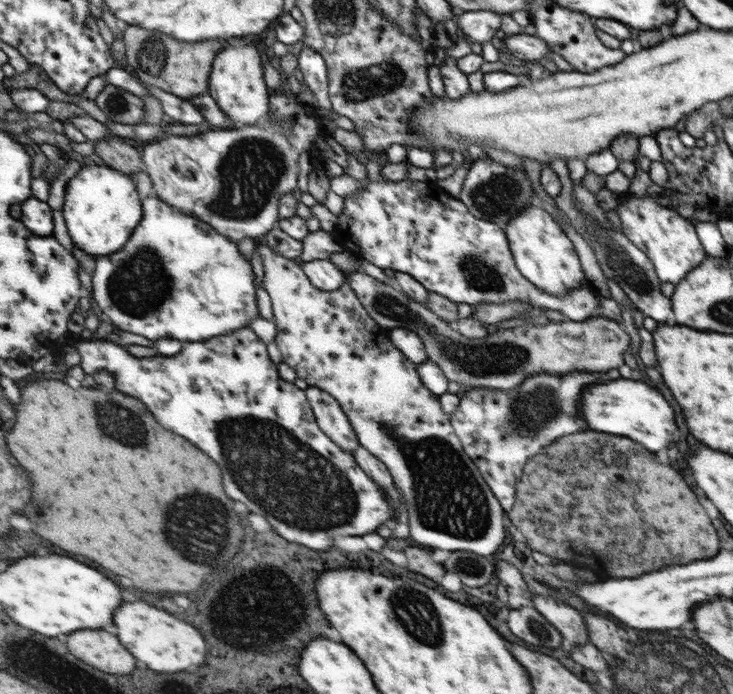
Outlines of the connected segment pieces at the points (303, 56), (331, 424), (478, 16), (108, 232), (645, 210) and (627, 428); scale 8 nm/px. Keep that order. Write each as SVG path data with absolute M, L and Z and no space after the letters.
M304 46L296 57L300 79L312 93L315 102L325 111L331 109L331 100L328 98L328 67L323 56Z
M308 386L305 389L305 394L311 404L317 426L334 443L337 443L341 450L353 454L353 449L357 449L360 442L340 403L328 391L321 390L320 387Z
M475 10L473 11L463 11L457 18L458 26L463 33L463 36L469 37L468 41L482 44L483 42L489 42L489 40L494 36L495 31L499 28L501 24L502 14L496 14L495 12L490 12L489 10Z
M108 165L82 166L67 182L61 211L72 242L95 257L124 250L133 232L144 220L143 200L139 200L135 178Z
M625 193L620 195L614 209L617 214L621 214L621 226L629 242L648 256L661 282L676 285L704 260L706 254L695 236L693 226L681 216L677 216L673 208L667 210L659 206L653 197L635 197Z
M619 377L583 388L579 394L581 414L585 414L585 422L592 431L630 438L633 442L641 443L643 448L655 452L671 444L669 436L675 430L673 412L657 390L635 380Z

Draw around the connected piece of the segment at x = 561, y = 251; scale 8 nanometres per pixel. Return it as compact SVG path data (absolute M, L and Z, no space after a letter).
M527 206L515 218L507 222L504 233L507 235L508 246L517 269L537 288L553 294L557 298L565 297L579 289L579 282L583 280L583 272L577 260L577 254L569 242L569 238L559 230L559 226L543 212L541 208Z

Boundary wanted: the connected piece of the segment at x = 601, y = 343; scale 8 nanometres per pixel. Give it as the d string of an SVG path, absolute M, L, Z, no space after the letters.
M355 270L344 278L368 314L383 329L407 328L417 334L427 359L441 368L445 378L468 389L511 390L533 374L606 372L623 364L627 334L606 317L591 316L584 321L549 321L543 325L523 323L514 328L497 329L483 338L465 338L452 323L445 322L424 305L409 299L399 288L377 281Z

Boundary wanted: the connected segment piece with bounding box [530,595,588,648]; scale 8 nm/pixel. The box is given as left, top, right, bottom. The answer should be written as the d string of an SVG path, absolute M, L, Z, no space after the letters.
M532 595L530 606L559 631L566 648L588 642L587 628L575 608L543 595Z

